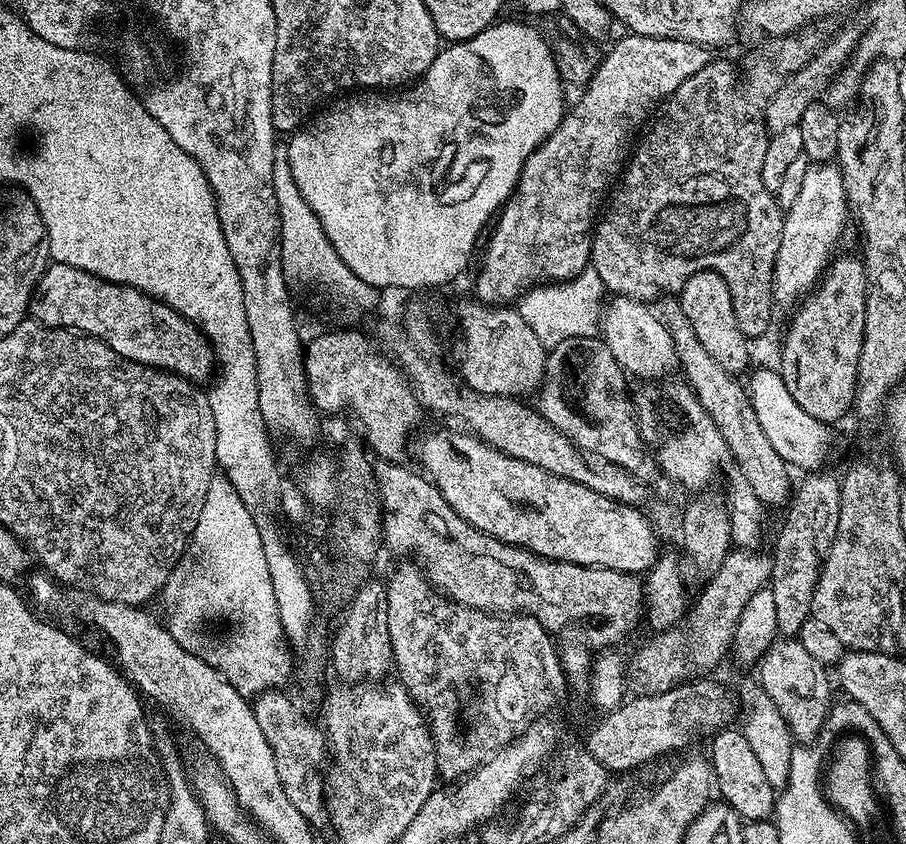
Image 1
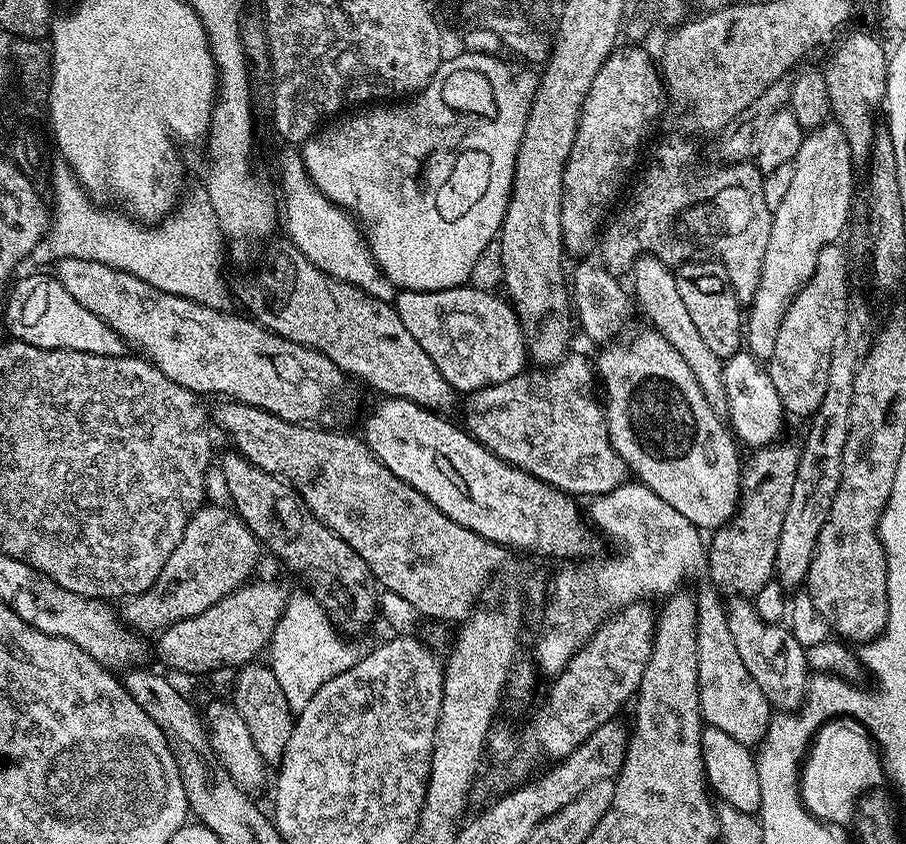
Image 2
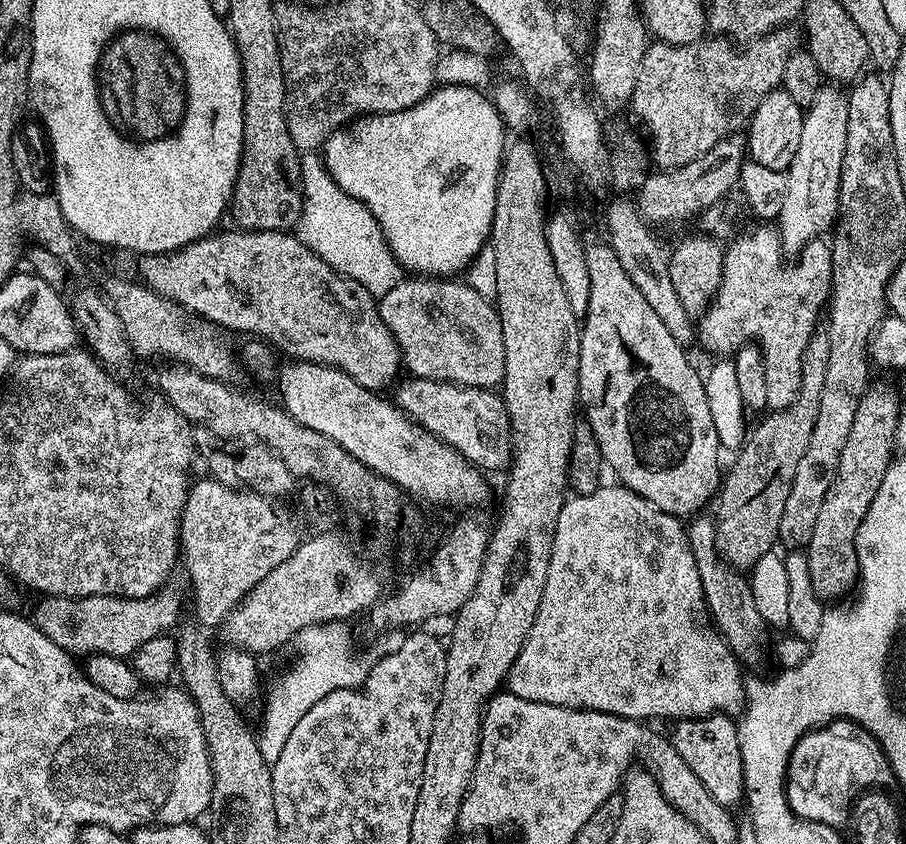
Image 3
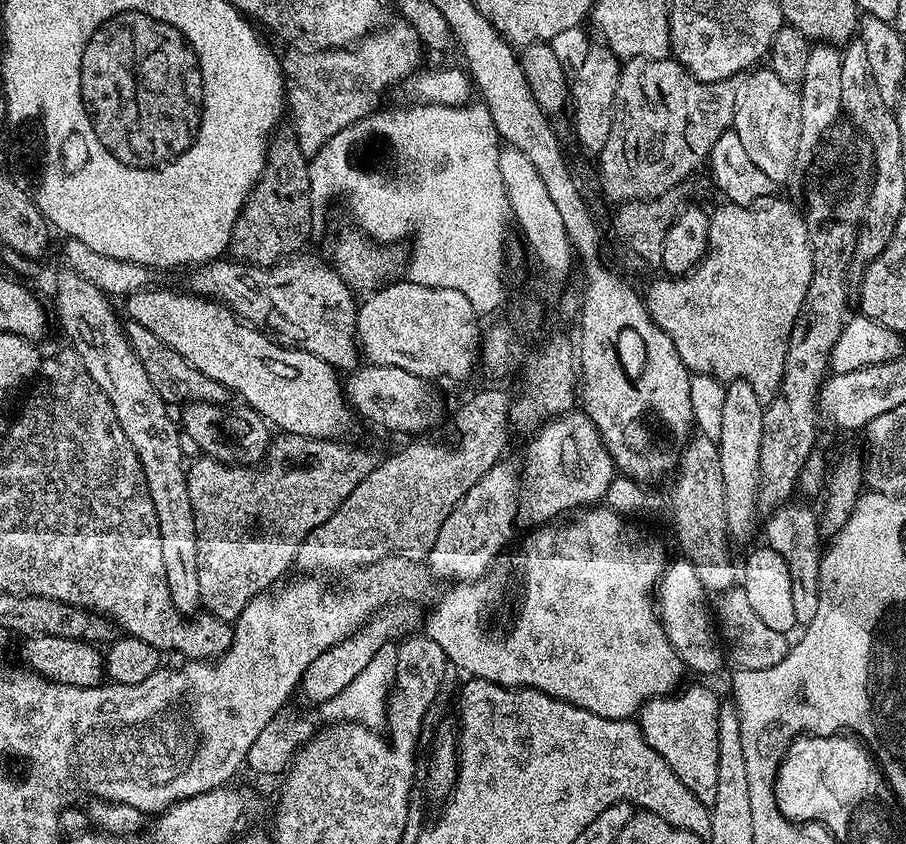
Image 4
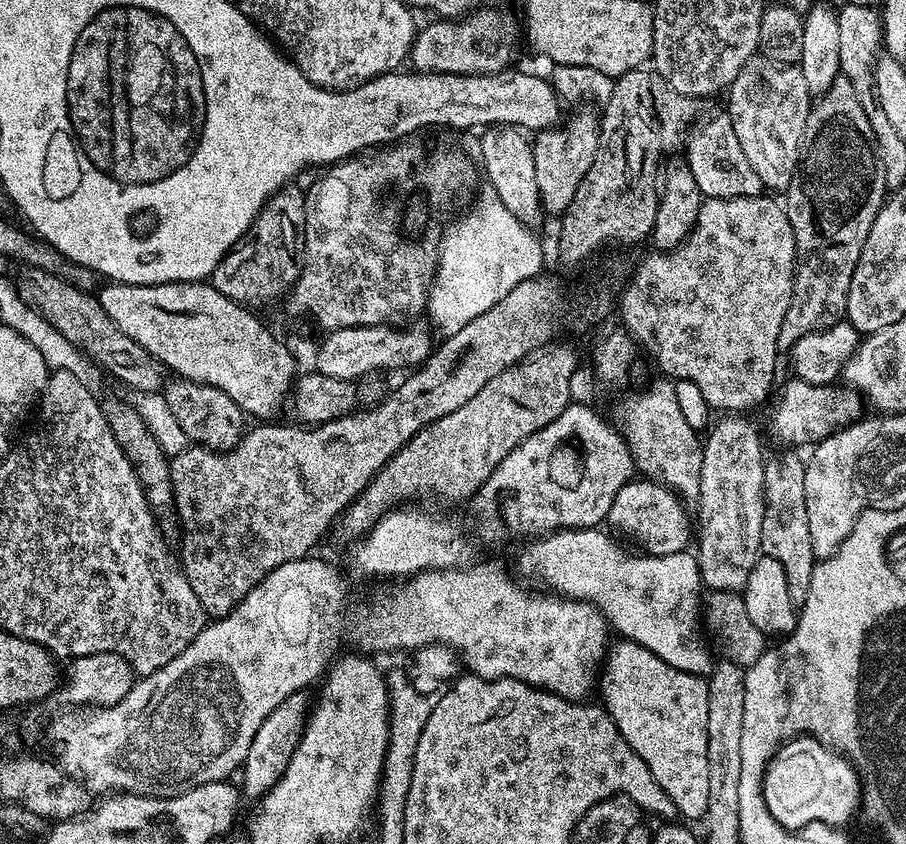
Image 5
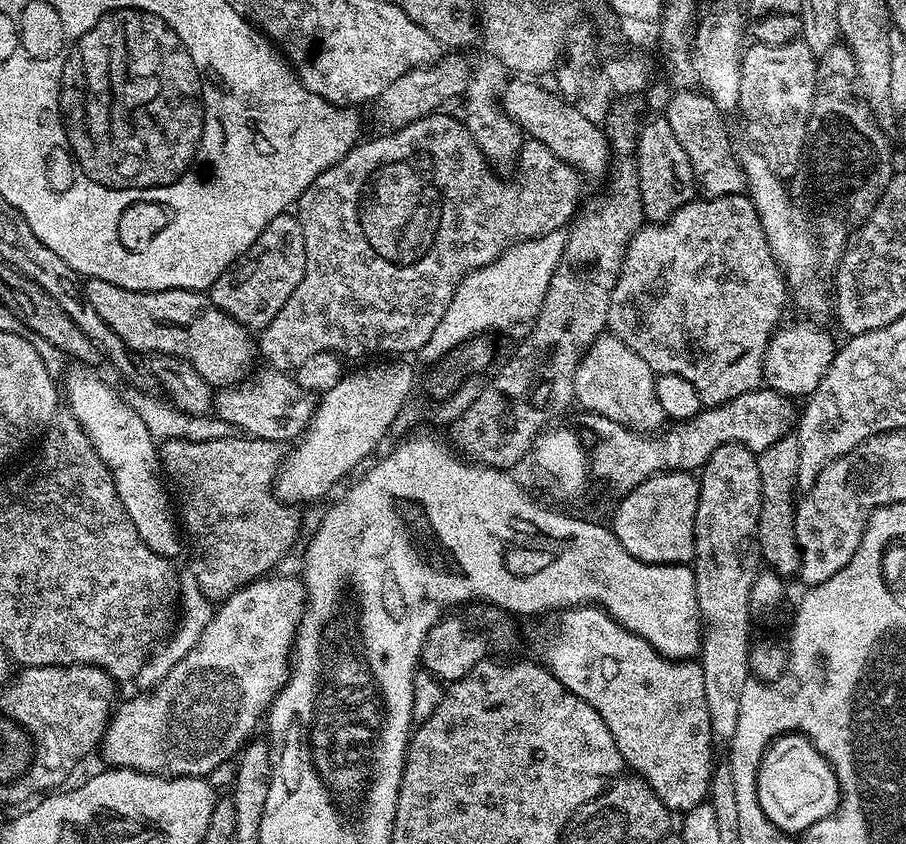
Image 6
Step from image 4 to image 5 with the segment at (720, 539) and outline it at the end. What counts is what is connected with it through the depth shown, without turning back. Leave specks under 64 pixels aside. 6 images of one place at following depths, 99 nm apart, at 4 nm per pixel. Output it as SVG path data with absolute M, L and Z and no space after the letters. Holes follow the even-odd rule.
M668 378L659 379L649 388L626 397L624 404L617 406L616 416L624 420L622 435L628 443L635 471L641 477L667 485L682 501L696 502L700 499L702 482L702 436L686 422L686 418L682 418L675 383Z

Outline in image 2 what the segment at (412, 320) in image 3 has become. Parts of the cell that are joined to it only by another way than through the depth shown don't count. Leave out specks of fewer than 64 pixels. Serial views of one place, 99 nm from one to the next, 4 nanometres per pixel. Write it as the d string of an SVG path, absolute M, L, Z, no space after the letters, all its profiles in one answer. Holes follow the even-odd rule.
M472 287L437 292L404 290L394 300L402 326L406 326L414 342L426 350L438 374L442 374L442 378L446 378L460 394L471 394L479 388L519 376L529 359L516 309L507 299L499 300L492 292Z

